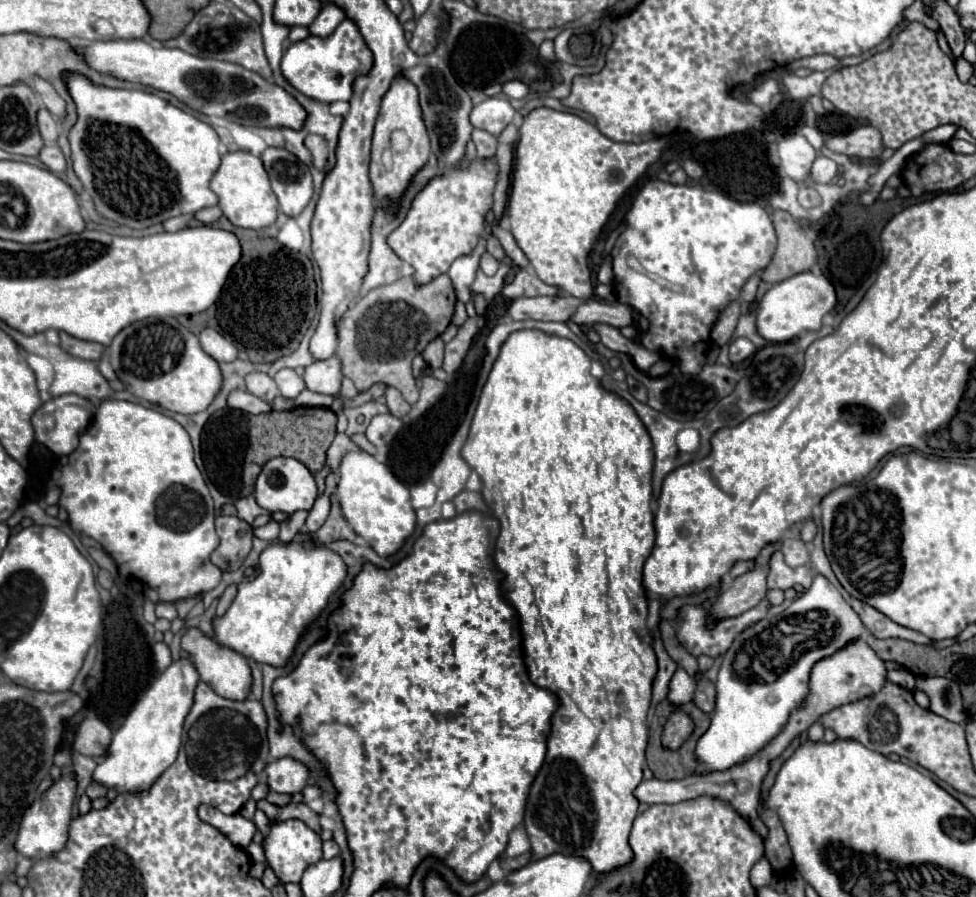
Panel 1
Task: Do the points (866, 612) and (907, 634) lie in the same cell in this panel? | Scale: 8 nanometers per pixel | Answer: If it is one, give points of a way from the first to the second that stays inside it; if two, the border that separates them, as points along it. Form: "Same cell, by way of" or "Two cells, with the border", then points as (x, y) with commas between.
Same cell, by way of (887, 623)

